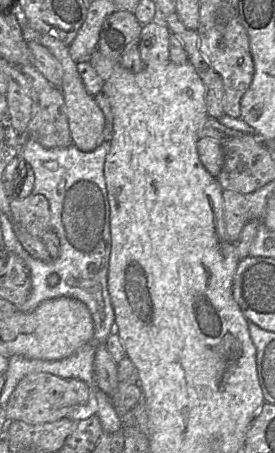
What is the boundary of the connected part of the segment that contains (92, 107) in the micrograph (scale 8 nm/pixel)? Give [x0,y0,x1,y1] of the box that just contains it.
[31,30,105,152]

